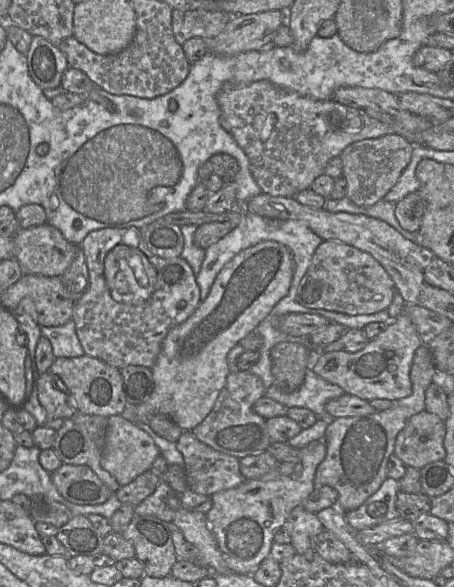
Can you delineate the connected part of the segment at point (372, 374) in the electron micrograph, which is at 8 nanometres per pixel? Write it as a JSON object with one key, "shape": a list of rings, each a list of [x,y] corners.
{"shape":[[[401,313],[394,323],[358,352],[321,352],[313,360],[313,371],[324,380],[341,387],[345,393],[361,399],[399,400],[412,393],[410,369],[414,353],[422,344],[411,319]]]}

